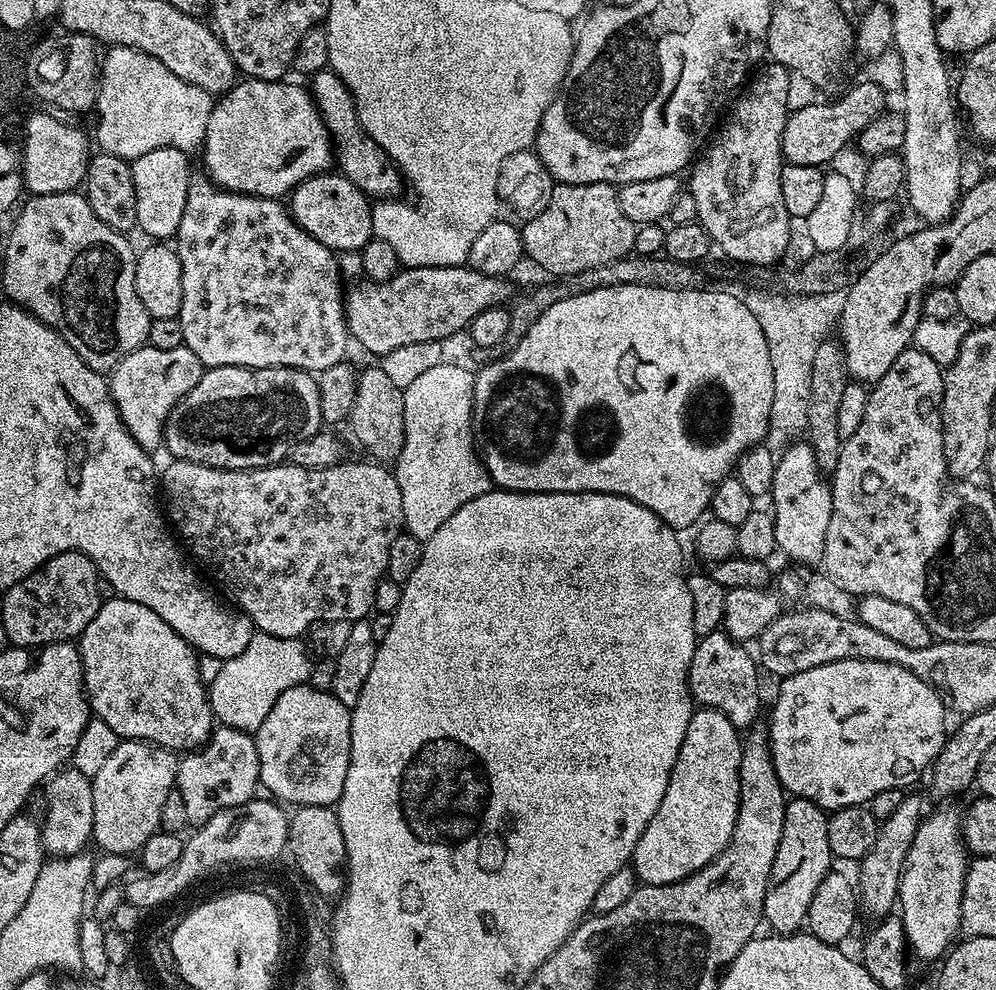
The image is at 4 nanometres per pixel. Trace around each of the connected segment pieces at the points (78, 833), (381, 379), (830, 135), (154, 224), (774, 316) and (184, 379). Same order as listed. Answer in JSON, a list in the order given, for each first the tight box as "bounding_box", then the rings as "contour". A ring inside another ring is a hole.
[{"bounding_box":[40,766,94,858],"contour":[[[68,766],[57,771],[47,781],[43,792],[44,816],[42,815],[40,840],[44,843],[45,853],[52,858],[83,853],[87,849],[84,847],[92,840],[94,826],[94,794],[91,779],[77,768]]]},{"bounding_box":[349,366,405,461],"contour":[[[380,366],[362,370],[357,375],[356,396],[350,409],[349,424],[355,438],[373,461],[395,461],[405,440],[404,391],[395,386]]]},{"bounding_box":[780,84,885,166],"contour":[[[856,84],[841,100],[834,104],[823,104],[817,102],[810,106],[802,106],[801,108],[789,111],[788,121],[782,130],[782,146],[780,147],[780,155],[789,164],[797,164],[798,166],[828,166],[828,163],[843,150],[847,144],[851,145],[860,132],[865,128],[871,120],[875,120],[877,116],[885,111],[884,92],[876,84]]]},{"bounding_box":[131,148,194,241],"contour":[[[163,148],[150,150],[150,154],[142,154],[142,158],[131,161],[134,202],[138,206],[136,228],[152,236],[148,238],[153,241],[171,241],[178,230],[178,222],[182,222],[182,210],[186,210],[186,194],[194,179],[188,160],[189,153],[177,148]]]},{"bounding_box":[743,290,845,454],"contour":[[[750,290],[743,293],[744,305],[758,321],[766,336],[770,350],[771,368],[774,374],[774,398],[768,416],[768,432],[764,445],[773,454],[778,454],[795,439],[794,434],[805,429],[806,413],[809,410],[810,373],[813,369],[815,351],[829,335],[828,327],[835,327],[845,305],[845,295],[816,294],[798,296],[778,292]]]},{"bounding_box":[107,347,206,450],"contour":[[[142,347],[126,354],[117,362],[107,377],[108,389],[114,406],[126,426],[126,430],[138,442],[138,446],[155,450],[161,447],[164,438],[164,424],[174,406],[203,378],[206,369],[203,362],[189,348],[158,350]]]}]

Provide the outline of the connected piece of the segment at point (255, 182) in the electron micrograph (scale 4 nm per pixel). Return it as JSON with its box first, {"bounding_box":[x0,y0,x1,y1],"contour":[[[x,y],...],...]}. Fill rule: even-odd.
{"bounding_box":[202,78,334,198],"contour":[[[251,78],[241,79],[235,86],[223,96],[219,97],[212,105],[210,122],[206,122],[206,134],[202,145],[204,152],[204,164],[208,167],[207,179],[219,188],[225,188],[227,192],[244,192],[248,196],[270,196],[273,198],[284,198],[297,188],[306,178],[318,176],[322,172],[329,171],[334,164],[334,145],[332,133],[329,132],[322,114],[316,108],[316,102],[312,99],[311,91],[307,87],[299,88],[296,84],[288,84],[279,80],[253,80]]]}

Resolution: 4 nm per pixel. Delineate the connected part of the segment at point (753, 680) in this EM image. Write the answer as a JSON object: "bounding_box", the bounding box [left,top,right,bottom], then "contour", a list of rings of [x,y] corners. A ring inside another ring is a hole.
{"bounding_box":[688,630,760,730],"contour":[[[723,630],[706,634],[696,641],[694,658],[690,658],[688,671],[688,688],[692,691],[693,701],[701,708],[713,708],[726,714],[726,718],[730,718],[730,722],[738,730],[751,729],[755,725],[752,723],[760,716],[760,680],[756,677],[758,664],[753,653],[751,656],[744,648],[747,647],[741,641],[730,639],[727,632]]]}

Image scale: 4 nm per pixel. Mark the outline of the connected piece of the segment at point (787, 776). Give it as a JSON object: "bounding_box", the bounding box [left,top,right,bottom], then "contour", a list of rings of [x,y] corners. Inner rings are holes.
{"bounding_box":[766,660,946,813],"contour":[[[839,660],[830,662],[826,666],[814,666],[814,670],[802,670],[793,676],[785,676],[779,681],[779,684],[780,689],[776,692],[776,701],[772,704],[772,725],[767,725],[766,728],[774,770],[778,774],[780,785],[789,797],[814,802],[829,813],[837,812],[839,808],[849,808],[855,804],[867,805],[868,801],[874,798],[874,794],[882,794],[882,790],[911,789],[911,784],[923,772],[925,775],[936,763],[938,754],[944,745],[946,739],[946,728],[944,732],[945,701],[942,699],[941,693],[932,685],[922,682],[922,678],[918,678],[918,674],[897,664],[866,662],[865,660]]]}

